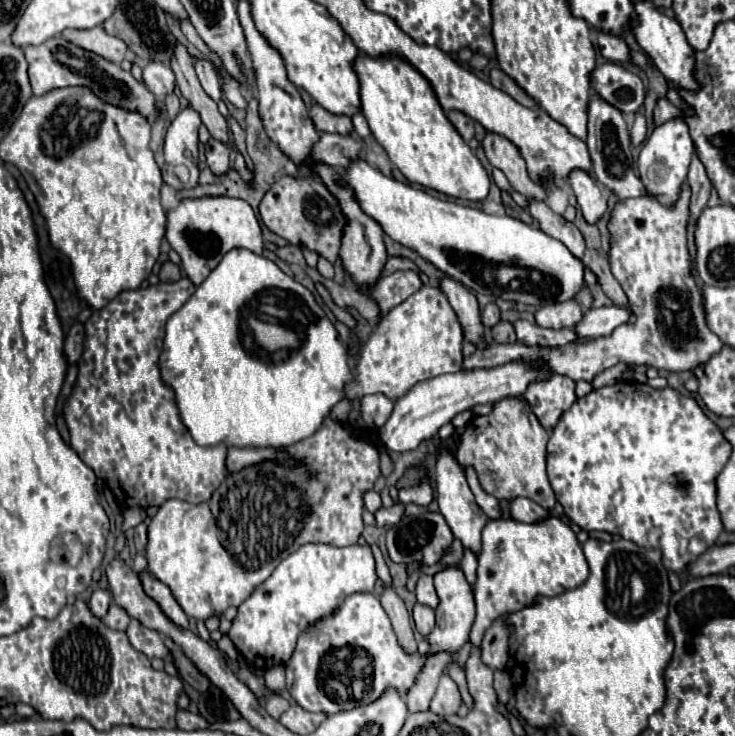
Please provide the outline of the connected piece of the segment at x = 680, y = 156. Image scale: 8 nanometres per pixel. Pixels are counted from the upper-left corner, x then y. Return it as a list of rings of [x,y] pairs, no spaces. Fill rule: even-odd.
[[[676,117],[676,121],[666,121],[664,125],[658,125],[654,129],[654,133],[650,135],[650,139],[644,143],[640,157],[638,157],[640,179],[646,187],[646,191],[650,195],[656,195],[660,199],[660,203],[674,205],[678,199],[680,187],[686,181],[692,153],[694,153],[694,145],[692,145],[692,137],[688,133],[686,121],[680,121],[680,117]]]

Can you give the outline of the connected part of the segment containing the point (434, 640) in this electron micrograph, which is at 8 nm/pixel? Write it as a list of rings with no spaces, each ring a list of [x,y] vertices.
[[[450,565],[450,567],[446,567],[434,575],[434,587],[436,587],[436,595],[438,595],[440,603],[434,609],[436,611],[436,627],[428,635],[428,641],[432,645],[432,651],[454,653],[468,641],[468,633],[472,629],[472,623],[474,623],[472,585],[466,581],[466,577],[458,565]]]

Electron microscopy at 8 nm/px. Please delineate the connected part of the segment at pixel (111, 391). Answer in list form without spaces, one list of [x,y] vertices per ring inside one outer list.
[[[184,275],[174,283],[158,283],[146,289],[122,291],[106,307],[94,311],[86,321],[84,353],[78,361],[76,387],[64,407],[64,419],[70,431],[70,445],[78,457],[96,473],[98,479],[118,497],[120,505],[160,507],[168,499],[184,499],[190,503],[208,501],[212,491],[226,477],[226,445],[200,447],[192,441],[188,429],[180,421],[172,387],[164,385],[158,357],[164,343],[164,325],[188,297],[194,293],[192,281]]]

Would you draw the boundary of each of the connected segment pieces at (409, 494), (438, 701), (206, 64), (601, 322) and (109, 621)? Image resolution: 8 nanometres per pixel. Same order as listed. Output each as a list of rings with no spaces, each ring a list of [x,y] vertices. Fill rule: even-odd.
[[[422,481],[418,487],[412,487],[412,489],[404,489],[400,493],[400,501],[402,503],[410,503],[410,501],[416,501],[418,505],[428,505],[432,501],[432,487],[428,485],[428,481]]]
[[[444,673],[440,679],[440,685],[436,689],[436,695],[430,701],[430,711],[436,715],[454,715],[462,705],[462,697],[460,691],[456,687],[456,683]]]
[[[194,57],[194,67],[196,67],[196,75],[204,87],[204,91],[214,99],[214,101],[220,101],[222,93],[220,93],[220,83],[218,83],[218,75],[216,75],[216,69],[210,61],[206,59],[196,59]]]
[[[600,307],[600,309],[590,309],[580,323],[574,325],[574,333],[578,339],[588,341],[588,339],[598,339],[604,335],[610,335],[620,323],[628,323],[630,311],[620,309],[620,307]]]
[[[112,603],[108,615],[106,615],[102,621],[104,621],[104,625],[108,625],[110,629],[126,631],[126,627],[128,627],[128,623],[130,623],[130,617],[128,617],[128,613],[126,613],[122,607],[118,607],[118,605]]]

